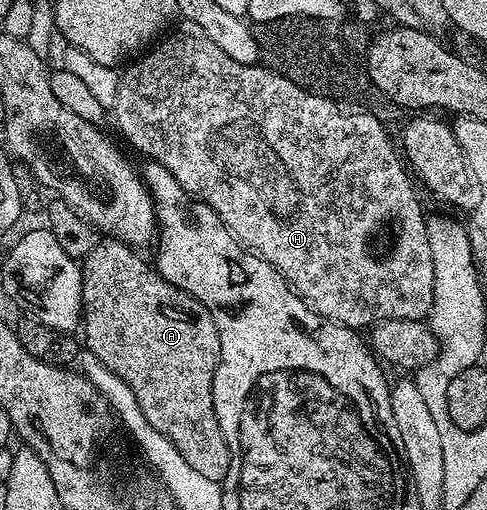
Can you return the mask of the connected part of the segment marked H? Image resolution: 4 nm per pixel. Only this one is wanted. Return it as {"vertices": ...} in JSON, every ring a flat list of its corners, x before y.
{"vertices":[[180,20,154,48,132,60,119,73,113,112,115,125,123,132,124,139,137,152,144,153,144,158,161,163,161,167,165,167,169,175,173,175,173,179,177,179,177,183,181,183,184,191,191,194,194,200,203,201,213,207,227,230,245,248,265,258,314,313,320,313,327,321,356,331,366,330,379,321,389,319,422,321,430,314,433,303,433,255,429,255,425,212,419,206,419,197,411,186,412,174,396,142,395,145,391,142,386,127,374,117,373,112,340,109,327,101,303,96,299,89,292,88,287,81,282,81,271,73,260,72,252,65,242,65,235,59,229,59,229,55,225,55,225,51,221,51,221,47,217,47,217,43,213,43,213,39,209,39,209,35,205,35,205,31,197,27,197,23,184,20]]}

